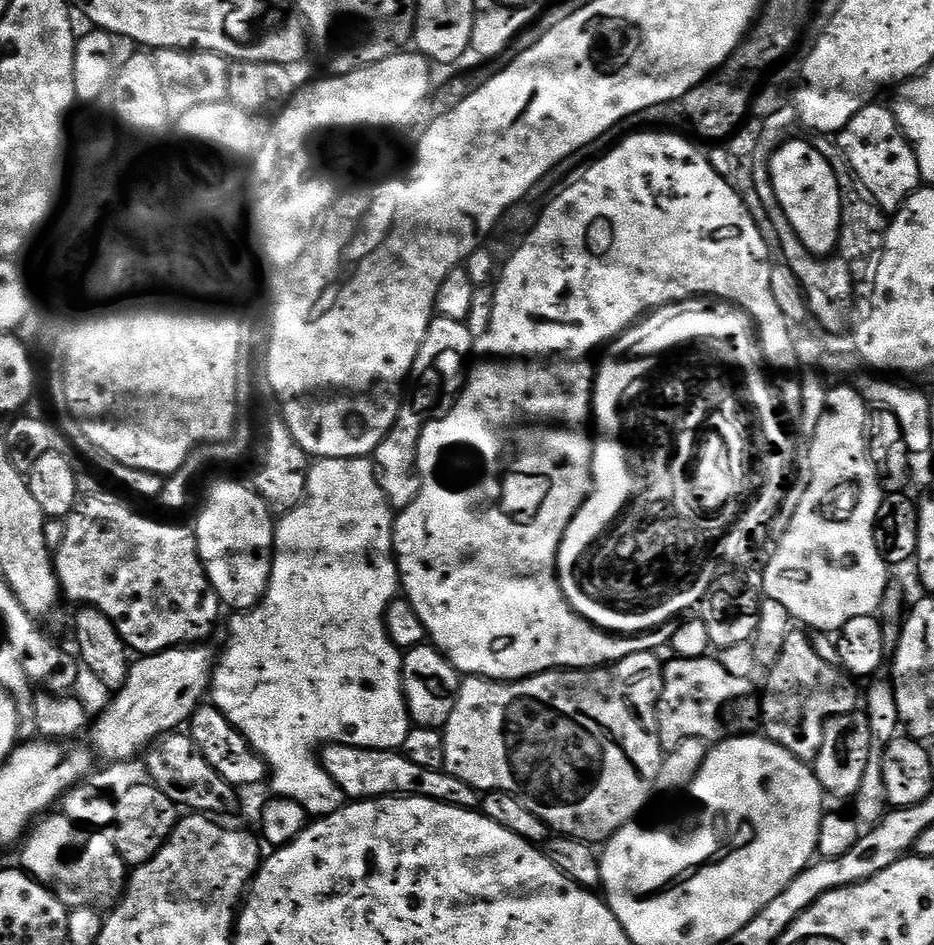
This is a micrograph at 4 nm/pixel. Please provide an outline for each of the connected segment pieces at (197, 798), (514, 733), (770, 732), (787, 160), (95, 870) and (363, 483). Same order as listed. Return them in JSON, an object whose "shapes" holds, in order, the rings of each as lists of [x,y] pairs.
{"shapes":[[[[184,732],[171,733],[161,737],[146,753],[146,768],[151,783],[160,788],[179,807],[196,814],[220,814],[230,812],[238,804],[237,789],[224,780],[208,762]]],[[[655,651],[635,652],[603,668],[543,672],[537,676],[528,676],[525,680],[511,682],[484,680],[481,676],[467,677],[458,690],[458,702],[454,702],[454,714],[450,714],[442,729],[446,750],[443,771],[450,773],[454,778],[462,778],[462,782],[475,788],[477,793],[505,792],[517,796],[522,806],[526,806],[530,814],[538,814],[538,818],[542,818],[542,822],[546,822],[553,833],[573,836],[575,840],[585,840],[593,846],[599,845],[609,840],[622,826],[633,823],[639,817],[636,815],[647,806],[648,799],[653,799],[656,791],[654,778],[658,778],[662,759],[656,725],[656,699],[660,697],[663,681],[664,670]]],[[[804,630],[789,631],[781,653],[766,674],[768,681],[764,688],[762,684],[760,697],[759,723],[763,735],[790,750],[794,758],[805,762],[815,761],[818,750],[822,750],[825,720],[857,711],[858,692],[856,696],[856,688],[852,685],[855,683],[837,665],[818,658],[809,633]]],[[[788,138],[772,153],[768,169],[778,202],[806,250],[817,257],[831,253],[840,239],[842,202],[838,178],[834,178],[830,162],[818,154],[815,143]]],[[[63,814],[52,815],[45,815],[31,825],[19,849],[23,871],[46,885],[69,910],[80,907],[104,910],[115,905],[126,887],[126,865],[111,835],[85,830]]],[[[317,459],[308,470],[308,489],[304,495],[304,501],[294,510],[283,513],[275,525],[276,553],[272,558],[272,573],[264,599],[256,607],[237,611],[233,615],[236,617],[228,624],[228,645],[225,646],[221,656],[219,653],[212,670],[211,703],[224,713],[226,719],[248,740],[249,747],[265,761],[270,769],[273,793],[280,794],[286,790],[289,797],[296,798],[298,806],[305,808],[308,805],[316,814],[336,812],[346,803],[343,790],[335,784],[334,778],[330,778],[330,774],[326,774],[326,770],[320,764],[318,753],[325,744],[345,744],[355,748],[373,748],[391,752],[403,749],[410,727],[408,707],[404,701],[402,686],[404,658],[401,649],[396,648],[389,638],[384,625],[386,610],[390,602],[397,599],[398,589],[402,584],[400,570],[396,567],[396,554],[392,550],[393,523],[394,509],[388,505],[384,492],[378,486],[376,466],[371,459]]]]}

